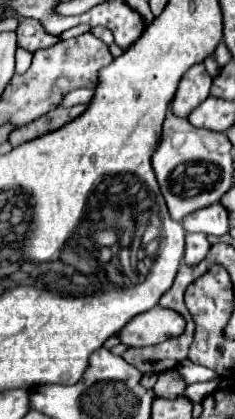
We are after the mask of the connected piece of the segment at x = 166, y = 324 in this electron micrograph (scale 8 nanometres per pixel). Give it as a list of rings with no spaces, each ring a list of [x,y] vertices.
[[[158,305],[138,315],[138,319],[132,319],[120,331],[120,339],[130,347],[156,345],[170,337],[182,335],[184,329],[186,329],[186,321],[178,311]]]

